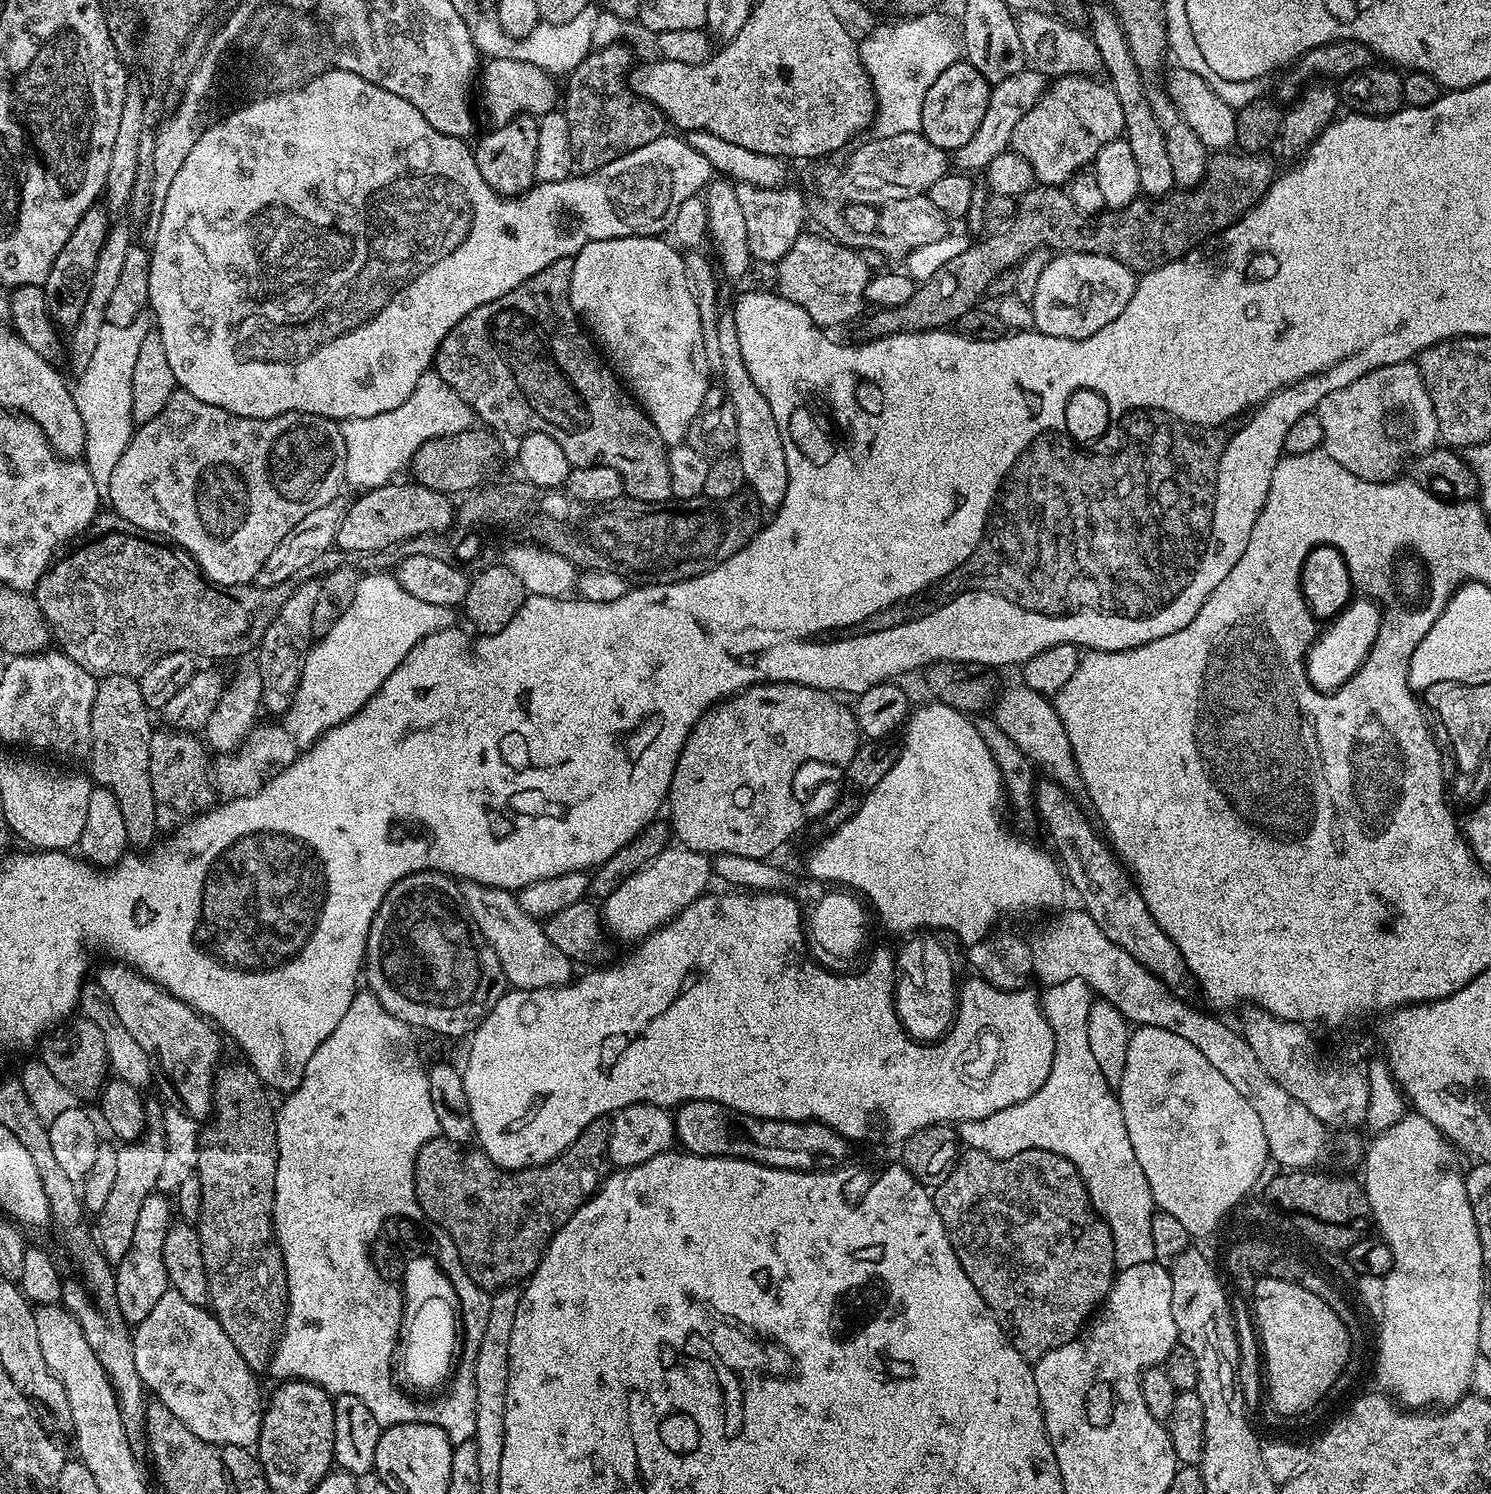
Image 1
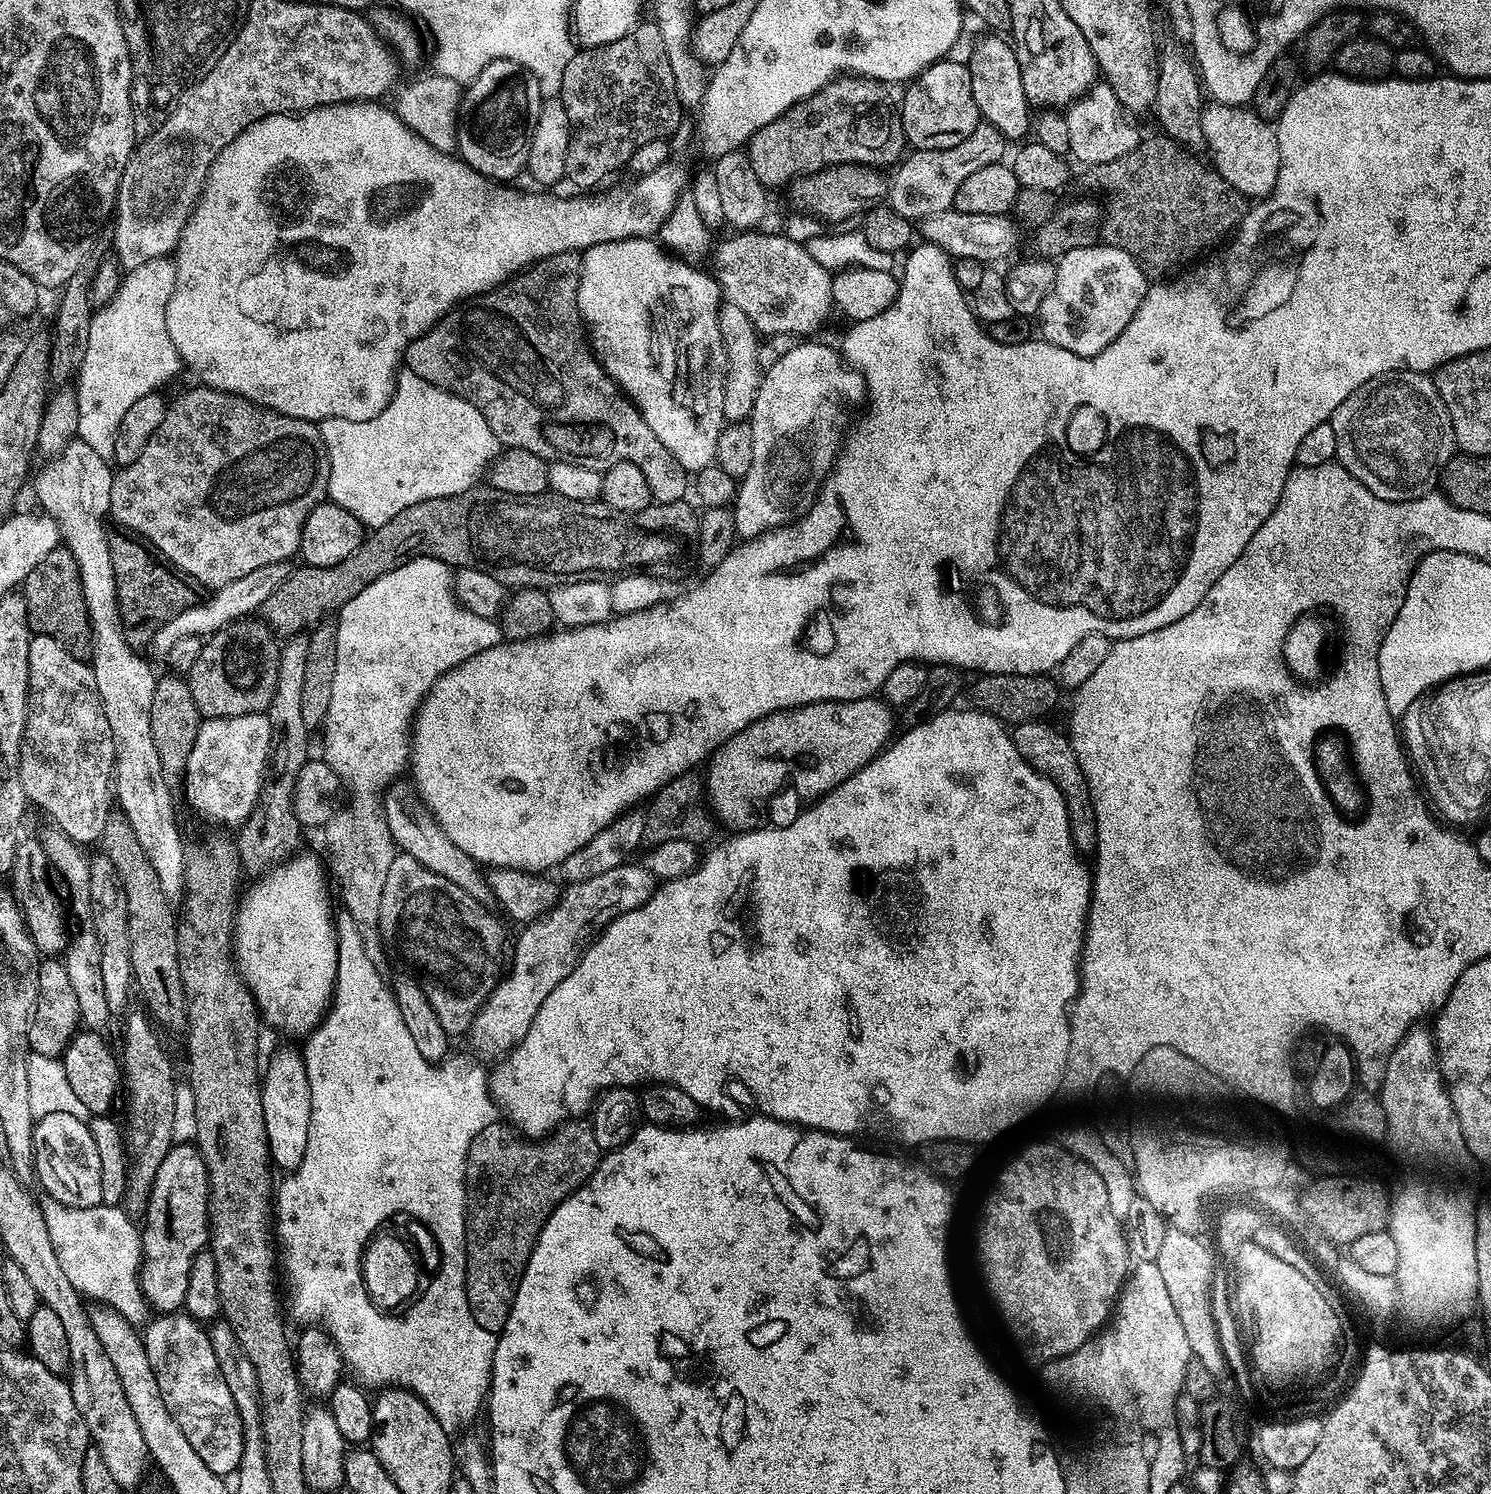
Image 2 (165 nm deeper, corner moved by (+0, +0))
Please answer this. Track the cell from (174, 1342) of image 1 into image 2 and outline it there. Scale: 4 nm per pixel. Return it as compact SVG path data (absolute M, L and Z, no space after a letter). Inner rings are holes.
M183 1311L160 1314L147 1321L142 1335L146 1358L150 1358L154 1378L158 1378L158 1390L162 1390L162 1402L166 1402L166 1410L170 1410L174 1422L182 1426L182 1434L186 1434L190 1446L194 1446L198 1458L202 1458L214 1474L227 1477L235 1473L244 1449L242 1418L222 1378L222 1370L218 1370L214 1346L210 1346L201 1321L193 1320Z

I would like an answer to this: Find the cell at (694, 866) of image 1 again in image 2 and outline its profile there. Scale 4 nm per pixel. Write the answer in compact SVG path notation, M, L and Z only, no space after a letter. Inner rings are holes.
M640 862L623 864L607 874L598 874L598 878L586 878L586 882L568 884L550 911L519 929L516 949L510 952L510 967L480 1008L470 1029L473 1046L495 1058L511 1052L526 1038L526 1030L530 1030L538 1006L546 1002L546 994L578 966L586 949L597 939L598 930L607 928L611 920L622 914L643 906L657 890L657 876Z

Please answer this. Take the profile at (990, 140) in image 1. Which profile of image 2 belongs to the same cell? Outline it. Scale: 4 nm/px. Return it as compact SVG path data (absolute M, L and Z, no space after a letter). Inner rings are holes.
M981 122L974 132L957 146L938 150L911 151L897 167L895 178L891 179L888 191L888 204L898 214L913 222L928 217L930 214L947 212L952 208L954 194L966 178L977 170L999 163L1008 147L1003 133L994 125Z

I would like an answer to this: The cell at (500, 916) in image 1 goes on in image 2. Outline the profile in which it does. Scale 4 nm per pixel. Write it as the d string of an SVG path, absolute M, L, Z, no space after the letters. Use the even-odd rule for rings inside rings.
M403 780L393 783L386 791L385 808L393 840L405 855L418 859L418 862L428 870L454 882L459 889L464 889L480 904L490 906L495 903L495 896L492 887L488 884L487 875L480 869L476 860L470 858L464 850L450 841L449 835L442 830L435 816L428 811L427 805L411 783L406 784Z

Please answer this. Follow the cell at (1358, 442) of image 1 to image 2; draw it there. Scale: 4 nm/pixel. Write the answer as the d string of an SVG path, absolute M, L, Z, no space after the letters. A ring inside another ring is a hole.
M1389 372L1366 382L1332 412L1330 423L1334 426L1334 438L1338 438L1338 463L1358 478L1370 494L1390 502L1406 502L1437 491L1441 472L1457 451L1454 426L1438 394L1436 381L1422 372Z

